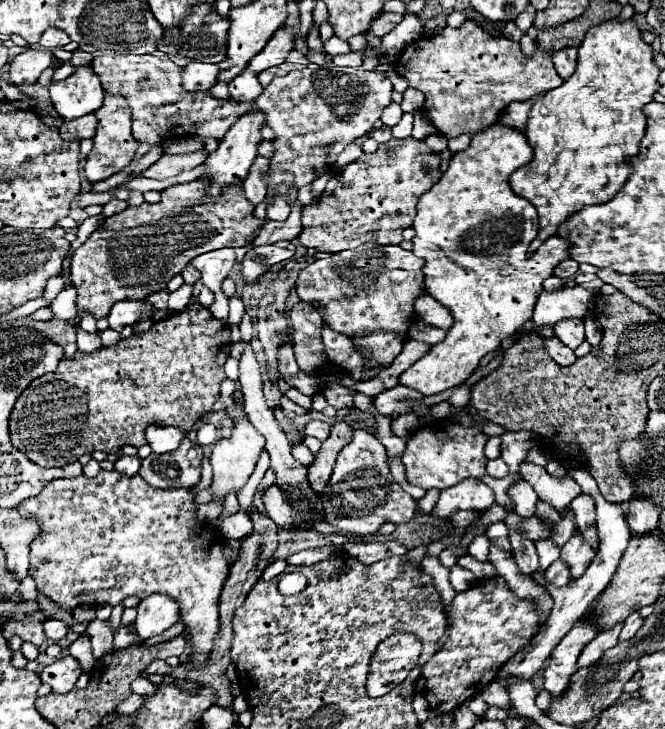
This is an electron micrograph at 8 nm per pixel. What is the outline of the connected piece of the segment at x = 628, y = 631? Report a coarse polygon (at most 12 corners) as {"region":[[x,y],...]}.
{"region":[[638,611],[630,613],[620,631],[620,641],[628,641],[642,627]]}

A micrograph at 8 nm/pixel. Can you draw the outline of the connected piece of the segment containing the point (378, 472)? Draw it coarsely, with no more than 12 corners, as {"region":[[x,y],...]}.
{"region":[[356,429],[322,495],[326,523],[354,539],[408,523],[416,501],[386,447]]}

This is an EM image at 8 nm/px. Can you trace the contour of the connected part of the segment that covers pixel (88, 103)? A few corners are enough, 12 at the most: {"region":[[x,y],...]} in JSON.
{"region":[[92,67],[52,81],[54,109],[66,121],[96,113],[104,89]]}

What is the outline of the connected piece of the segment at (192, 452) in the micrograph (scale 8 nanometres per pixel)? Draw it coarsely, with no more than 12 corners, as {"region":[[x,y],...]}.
{"region":[[184,439],[172,453],[152,453],[140,477],[152,487],[192,489],[202,447]]}

